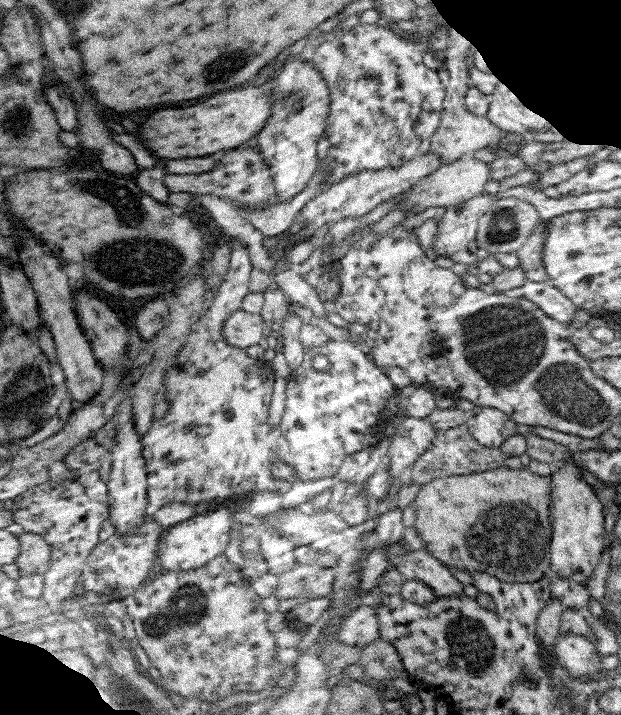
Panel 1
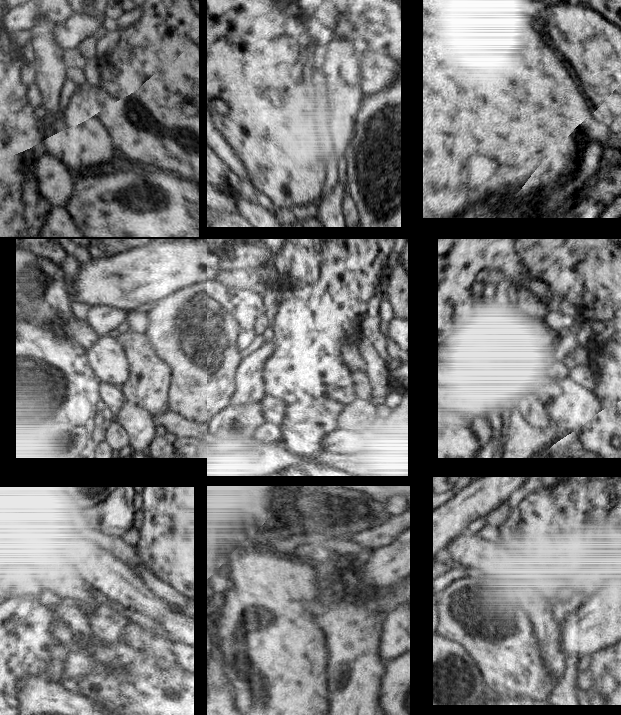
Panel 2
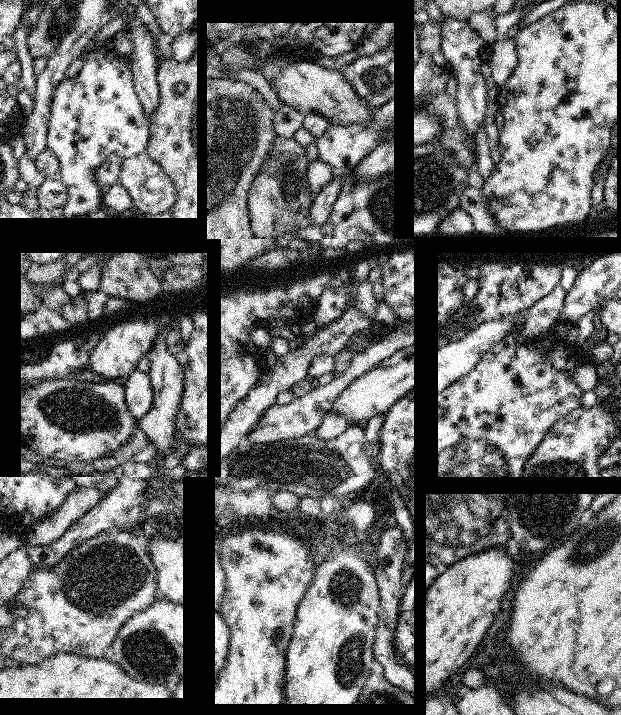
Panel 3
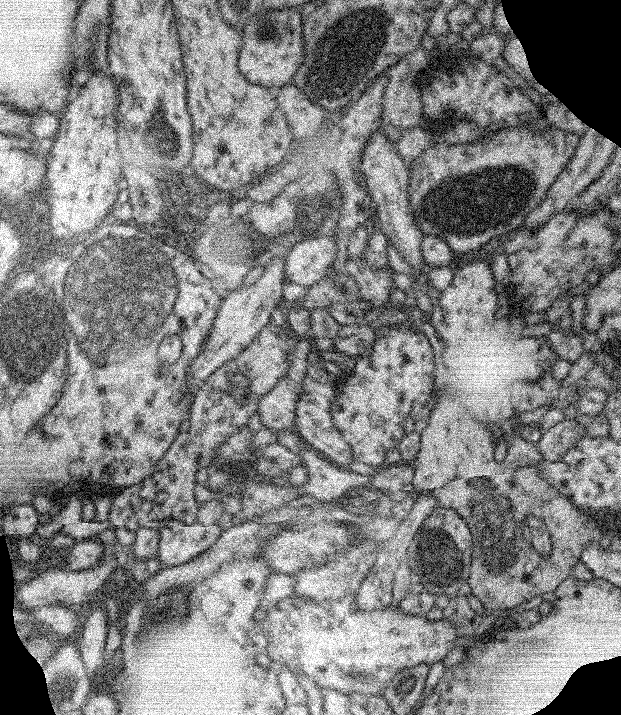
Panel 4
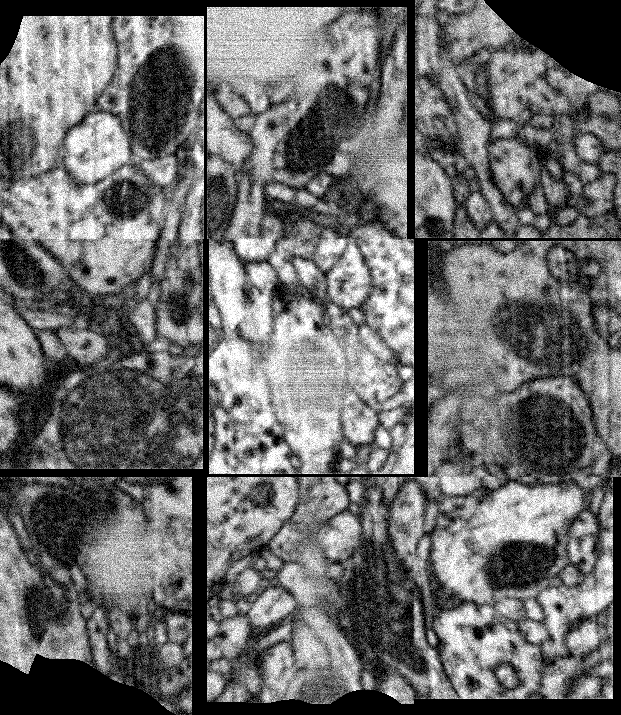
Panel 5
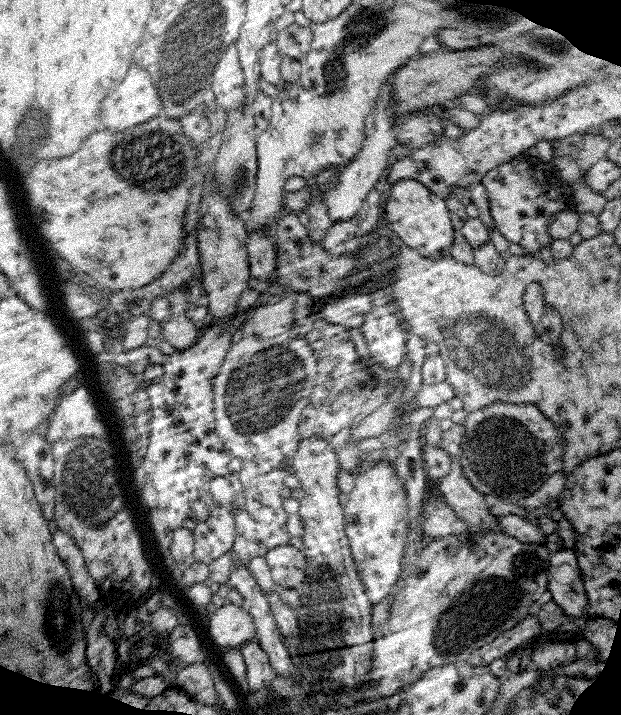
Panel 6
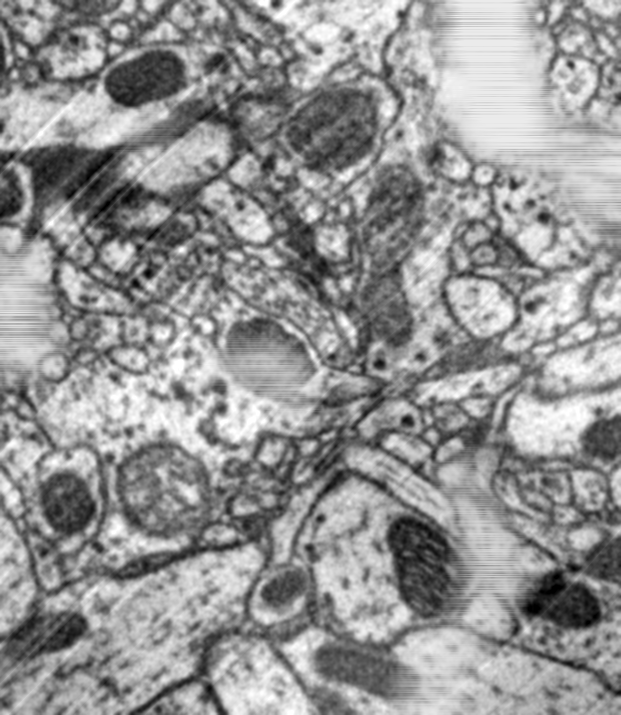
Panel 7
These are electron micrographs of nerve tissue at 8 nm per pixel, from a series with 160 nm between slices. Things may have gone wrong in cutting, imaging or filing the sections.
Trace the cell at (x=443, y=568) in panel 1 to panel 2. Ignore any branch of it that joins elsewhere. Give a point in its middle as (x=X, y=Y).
(x=248, y=390)

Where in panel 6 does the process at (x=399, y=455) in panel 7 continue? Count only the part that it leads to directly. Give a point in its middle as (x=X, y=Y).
(x=260, y=253)

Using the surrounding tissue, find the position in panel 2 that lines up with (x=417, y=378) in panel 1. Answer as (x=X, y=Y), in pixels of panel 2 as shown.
(x=95, y=451)

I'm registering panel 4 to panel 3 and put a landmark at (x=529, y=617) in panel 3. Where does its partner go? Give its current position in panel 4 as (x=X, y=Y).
(x=7, y=219)

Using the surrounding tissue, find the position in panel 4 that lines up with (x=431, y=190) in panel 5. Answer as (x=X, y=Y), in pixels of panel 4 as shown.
(x=474, y=325)

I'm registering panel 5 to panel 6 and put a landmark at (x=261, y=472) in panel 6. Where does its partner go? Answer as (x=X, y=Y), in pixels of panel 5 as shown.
(x=325, y=455)

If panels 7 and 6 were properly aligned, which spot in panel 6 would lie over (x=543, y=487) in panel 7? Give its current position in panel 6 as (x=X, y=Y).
(x=282, y=84)

